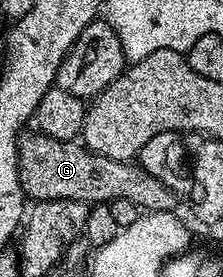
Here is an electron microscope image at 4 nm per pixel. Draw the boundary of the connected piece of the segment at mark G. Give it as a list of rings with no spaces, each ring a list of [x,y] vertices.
[[[32,132],[22,134],[18,140],[20,183],[30,200],[75,201],[88,205],[129,201],[146,212],[174,212],[178,208],[179,198],[154,176],[148,175],[140,164],[99,156],[78,140],[51,139],[43,132]]]

